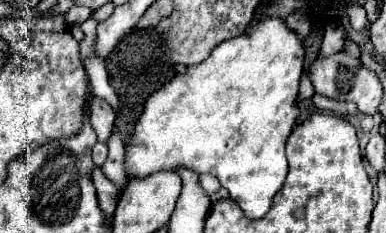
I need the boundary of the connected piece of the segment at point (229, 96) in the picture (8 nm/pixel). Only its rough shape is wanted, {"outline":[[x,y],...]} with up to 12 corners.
{"outline":[[254,19],[146,99],[126,175],[210,173],[264,217],[302,41]]}

